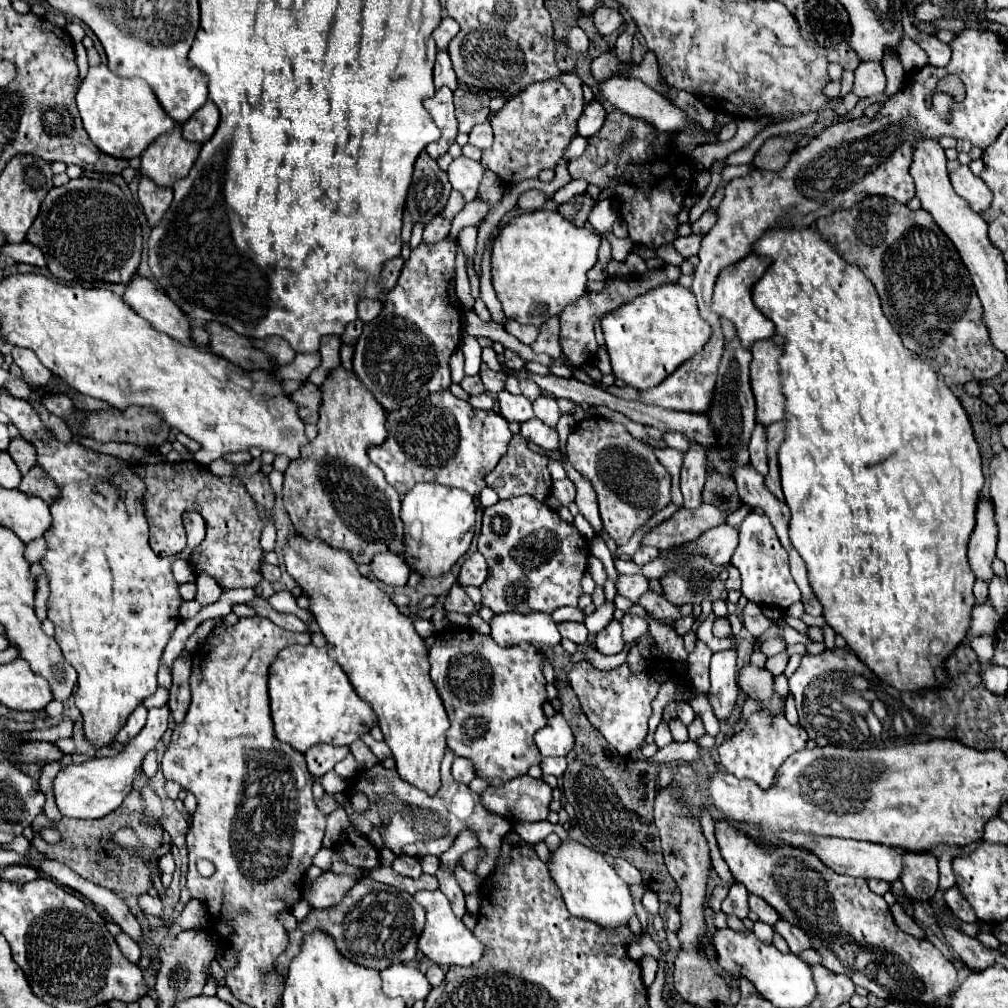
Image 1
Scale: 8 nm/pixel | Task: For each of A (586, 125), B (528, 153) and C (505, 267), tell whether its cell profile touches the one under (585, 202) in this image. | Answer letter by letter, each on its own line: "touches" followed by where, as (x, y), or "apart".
A: apart
B: apart
C: touches (569, 221)

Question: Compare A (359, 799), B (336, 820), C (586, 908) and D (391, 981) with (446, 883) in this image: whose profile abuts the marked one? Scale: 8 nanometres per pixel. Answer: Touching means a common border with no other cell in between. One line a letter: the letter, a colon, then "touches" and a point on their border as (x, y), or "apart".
A: apart
B: apart
C: apart
D: apart

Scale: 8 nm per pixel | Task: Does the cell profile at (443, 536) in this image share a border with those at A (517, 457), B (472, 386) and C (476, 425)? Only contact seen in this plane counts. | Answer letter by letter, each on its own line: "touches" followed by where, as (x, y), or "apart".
A: apart
B: apart
C: touches (442, 485)

